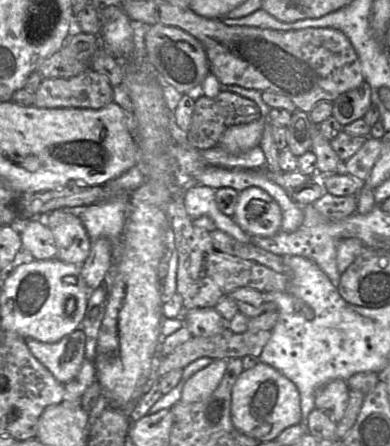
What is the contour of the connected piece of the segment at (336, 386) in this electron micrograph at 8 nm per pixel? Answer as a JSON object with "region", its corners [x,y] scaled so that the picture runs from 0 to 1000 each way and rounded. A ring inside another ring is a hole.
{"region":[[[862,850],[813,874],[808,915],[833,924],[864,951],[885,928],[892,892],[895,870],[887,854]]]}

